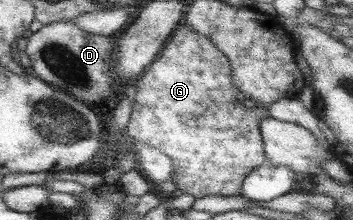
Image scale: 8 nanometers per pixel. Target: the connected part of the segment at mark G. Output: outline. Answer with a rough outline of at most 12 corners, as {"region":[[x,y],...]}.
{"region":[[179,25],[121,133],[194,198],[240,196],[266,163],[265,108]]}

